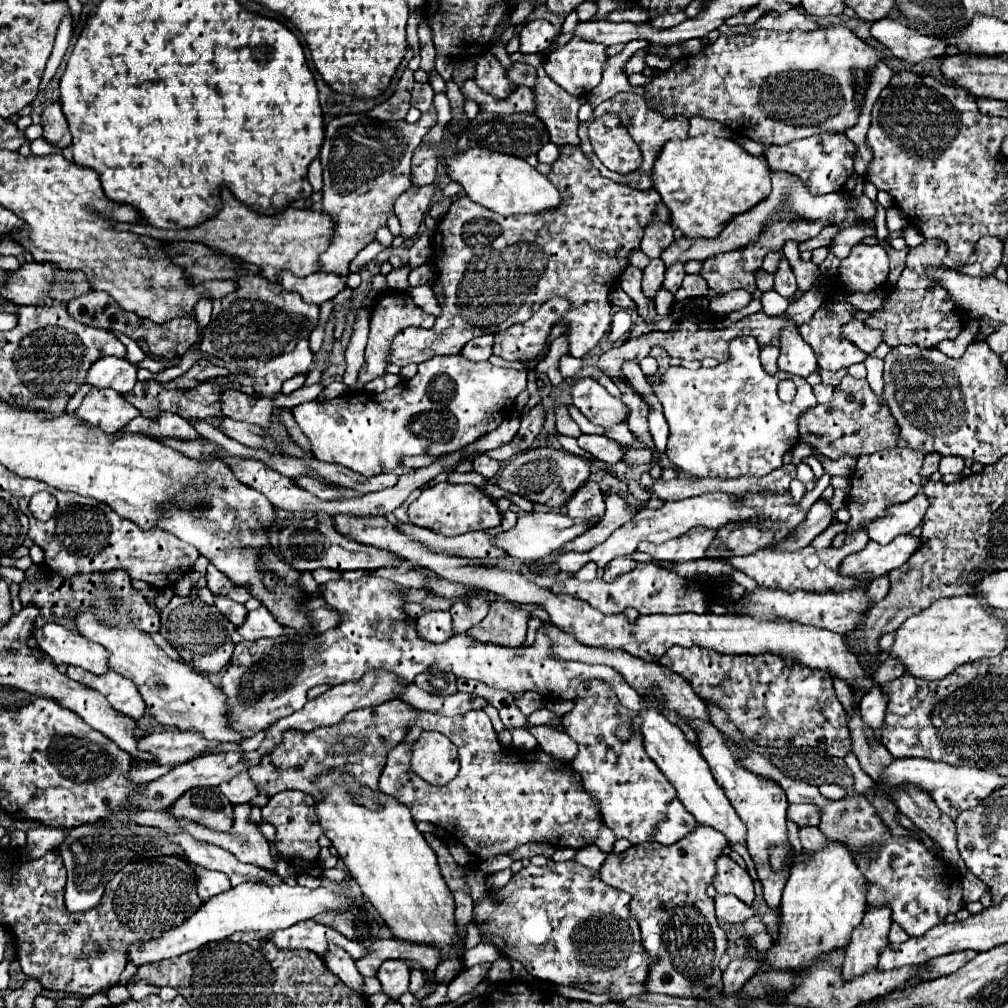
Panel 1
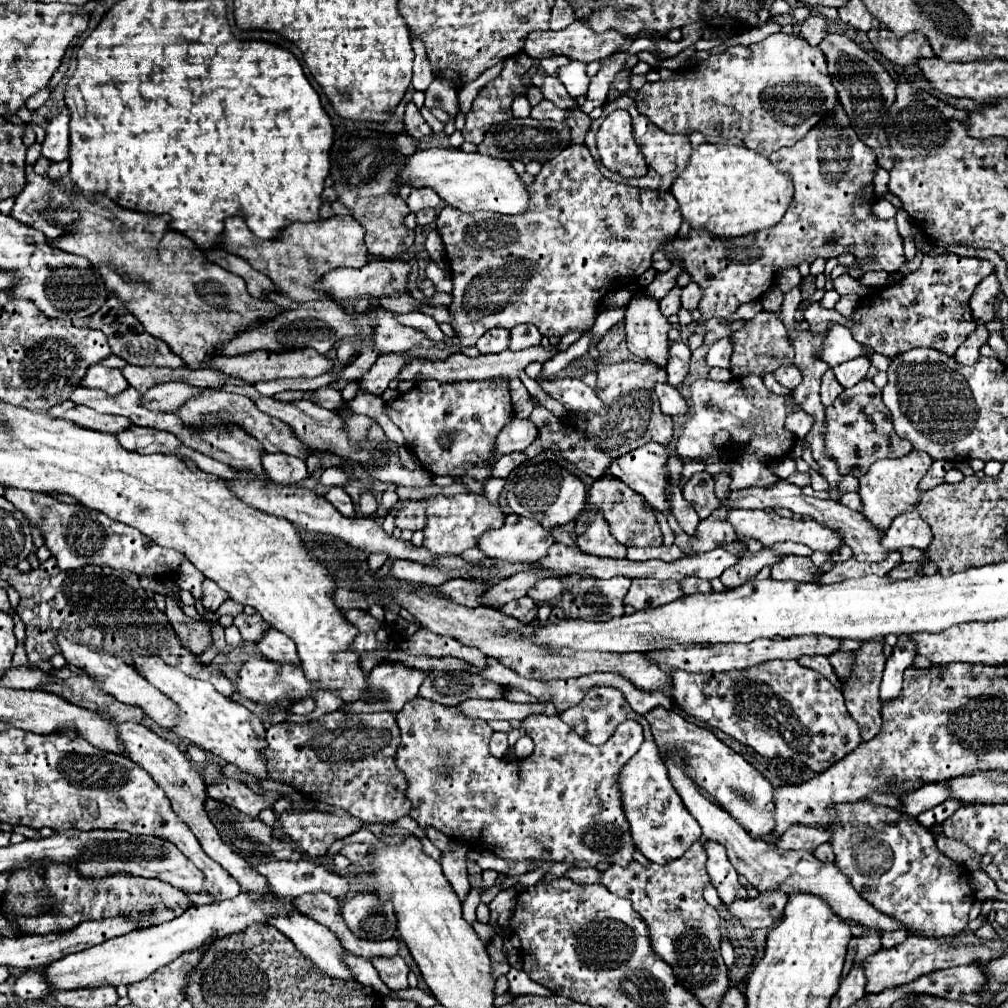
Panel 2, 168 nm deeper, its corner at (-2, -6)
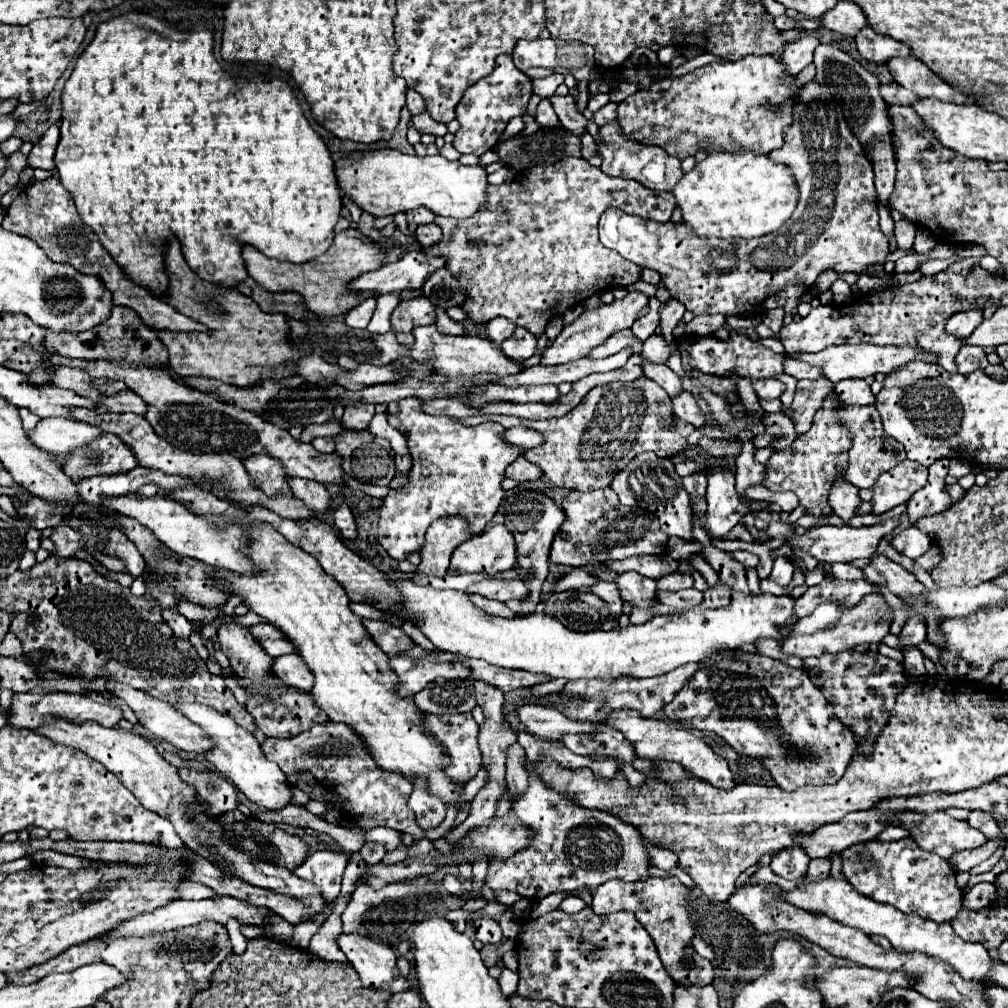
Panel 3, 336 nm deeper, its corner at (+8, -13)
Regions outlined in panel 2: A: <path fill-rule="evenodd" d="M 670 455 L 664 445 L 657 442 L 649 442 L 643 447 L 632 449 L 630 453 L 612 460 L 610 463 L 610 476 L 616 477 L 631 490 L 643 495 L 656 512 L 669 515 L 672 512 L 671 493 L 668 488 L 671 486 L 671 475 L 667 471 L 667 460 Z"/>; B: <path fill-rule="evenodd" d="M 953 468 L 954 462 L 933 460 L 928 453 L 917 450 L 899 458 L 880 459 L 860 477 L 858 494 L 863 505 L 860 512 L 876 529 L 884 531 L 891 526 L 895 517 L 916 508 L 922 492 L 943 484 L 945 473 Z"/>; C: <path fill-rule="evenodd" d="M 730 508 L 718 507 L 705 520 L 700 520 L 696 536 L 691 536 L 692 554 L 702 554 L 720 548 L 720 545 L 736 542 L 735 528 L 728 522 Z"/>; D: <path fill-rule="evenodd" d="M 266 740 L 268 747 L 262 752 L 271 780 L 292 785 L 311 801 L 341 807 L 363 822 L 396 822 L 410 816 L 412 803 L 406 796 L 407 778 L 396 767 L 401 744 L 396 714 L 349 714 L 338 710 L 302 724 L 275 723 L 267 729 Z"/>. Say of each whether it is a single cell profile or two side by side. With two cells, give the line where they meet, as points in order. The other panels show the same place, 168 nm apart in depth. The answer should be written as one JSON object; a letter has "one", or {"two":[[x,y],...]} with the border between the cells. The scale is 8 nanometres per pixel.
{"A":"one","B":{"two":[[934,460],[918,483],[918,488],[921,492]]},"C":"one","D":"one"}

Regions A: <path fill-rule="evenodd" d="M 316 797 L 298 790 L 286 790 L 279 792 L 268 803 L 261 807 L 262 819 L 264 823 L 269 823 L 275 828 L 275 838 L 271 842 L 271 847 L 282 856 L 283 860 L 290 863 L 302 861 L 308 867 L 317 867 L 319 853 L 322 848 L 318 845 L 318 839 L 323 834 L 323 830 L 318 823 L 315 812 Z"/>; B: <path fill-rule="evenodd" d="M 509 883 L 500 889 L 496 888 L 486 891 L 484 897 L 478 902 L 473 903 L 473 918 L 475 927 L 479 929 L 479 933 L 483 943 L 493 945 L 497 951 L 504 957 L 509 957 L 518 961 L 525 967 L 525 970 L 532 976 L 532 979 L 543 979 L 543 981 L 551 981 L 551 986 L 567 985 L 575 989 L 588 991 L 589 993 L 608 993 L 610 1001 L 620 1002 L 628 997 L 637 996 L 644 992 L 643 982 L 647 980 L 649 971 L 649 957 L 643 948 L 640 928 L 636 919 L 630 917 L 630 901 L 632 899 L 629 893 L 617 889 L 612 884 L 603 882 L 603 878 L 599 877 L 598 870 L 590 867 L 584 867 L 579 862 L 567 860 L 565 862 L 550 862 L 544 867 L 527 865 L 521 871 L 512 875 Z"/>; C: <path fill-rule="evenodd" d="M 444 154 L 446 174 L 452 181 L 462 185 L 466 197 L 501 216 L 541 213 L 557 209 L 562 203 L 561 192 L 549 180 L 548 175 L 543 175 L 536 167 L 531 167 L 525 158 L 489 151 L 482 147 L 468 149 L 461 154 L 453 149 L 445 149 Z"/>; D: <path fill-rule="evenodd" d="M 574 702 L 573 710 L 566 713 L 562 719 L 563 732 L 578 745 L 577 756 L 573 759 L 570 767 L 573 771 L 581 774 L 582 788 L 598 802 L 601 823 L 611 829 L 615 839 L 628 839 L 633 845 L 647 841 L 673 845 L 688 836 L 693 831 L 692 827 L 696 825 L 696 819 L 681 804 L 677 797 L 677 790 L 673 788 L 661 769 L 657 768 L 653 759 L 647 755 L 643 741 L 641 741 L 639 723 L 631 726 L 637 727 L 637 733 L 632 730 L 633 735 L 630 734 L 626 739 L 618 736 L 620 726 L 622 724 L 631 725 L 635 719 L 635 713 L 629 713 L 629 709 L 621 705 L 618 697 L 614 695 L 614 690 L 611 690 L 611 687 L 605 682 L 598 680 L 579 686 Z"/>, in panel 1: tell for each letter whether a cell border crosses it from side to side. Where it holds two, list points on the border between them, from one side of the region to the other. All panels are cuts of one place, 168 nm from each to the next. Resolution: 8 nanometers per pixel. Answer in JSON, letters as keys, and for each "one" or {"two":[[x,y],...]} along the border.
{"A":"one","B":"one","C":"one","D":"one"}

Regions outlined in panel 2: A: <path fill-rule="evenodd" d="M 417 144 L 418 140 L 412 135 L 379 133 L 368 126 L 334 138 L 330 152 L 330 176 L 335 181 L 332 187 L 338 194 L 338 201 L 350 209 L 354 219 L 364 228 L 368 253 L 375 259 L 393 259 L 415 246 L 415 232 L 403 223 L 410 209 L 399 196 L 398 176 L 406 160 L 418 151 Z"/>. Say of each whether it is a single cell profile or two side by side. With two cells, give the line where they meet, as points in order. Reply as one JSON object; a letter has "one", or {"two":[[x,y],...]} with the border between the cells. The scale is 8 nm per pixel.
{"A":"one"}

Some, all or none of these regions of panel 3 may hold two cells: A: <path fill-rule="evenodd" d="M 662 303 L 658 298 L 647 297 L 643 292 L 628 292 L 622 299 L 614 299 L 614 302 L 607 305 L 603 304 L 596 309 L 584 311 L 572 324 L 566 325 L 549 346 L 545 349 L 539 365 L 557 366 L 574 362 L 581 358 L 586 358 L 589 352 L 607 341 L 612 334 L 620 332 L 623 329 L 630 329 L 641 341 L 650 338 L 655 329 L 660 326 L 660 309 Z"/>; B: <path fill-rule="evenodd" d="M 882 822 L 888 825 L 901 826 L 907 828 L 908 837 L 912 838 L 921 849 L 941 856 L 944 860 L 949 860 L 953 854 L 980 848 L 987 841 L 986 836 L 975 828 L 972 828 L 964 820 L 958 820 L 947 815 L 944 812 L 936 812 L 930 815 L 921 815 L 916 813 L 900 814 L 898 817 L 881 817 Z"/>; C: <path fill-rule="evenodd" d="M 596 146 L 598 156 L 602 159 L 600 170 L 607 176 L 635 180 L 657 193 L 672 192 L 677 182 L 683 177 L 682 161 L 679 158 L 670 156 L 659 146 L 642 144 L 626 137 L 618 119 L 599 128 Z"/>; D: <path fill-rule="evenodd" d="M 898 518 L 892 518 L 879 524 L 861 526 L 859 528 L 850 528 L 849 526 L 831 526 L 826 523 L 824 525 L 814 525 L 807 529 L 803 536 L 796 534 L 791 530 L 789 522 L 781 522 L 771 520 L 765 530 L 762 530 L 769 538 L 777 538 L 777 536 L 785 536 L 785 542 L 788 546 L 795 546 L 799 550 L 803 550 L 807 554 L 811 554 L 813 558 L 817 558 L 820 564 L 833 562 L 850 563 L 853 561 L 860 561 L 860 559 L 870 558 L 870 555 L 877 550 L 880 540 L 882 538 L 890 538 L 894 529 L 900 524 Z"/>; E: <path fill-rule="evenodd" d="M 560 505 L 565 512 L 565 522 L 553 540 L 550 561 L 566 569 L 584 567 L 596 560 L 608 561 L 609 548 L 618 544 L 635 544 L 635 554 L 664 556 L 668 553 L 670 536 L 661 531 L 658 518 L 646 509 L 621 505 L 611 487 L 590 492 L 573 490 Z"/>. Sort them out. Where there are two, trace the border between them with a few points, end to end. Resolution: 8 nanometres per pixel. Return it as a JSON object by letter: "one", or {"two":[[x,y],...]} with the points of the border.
{"A":{"two":[[649,297],[645,310],[630,328]]},"B":"one","C":"one","D":"one","E":"one"}

